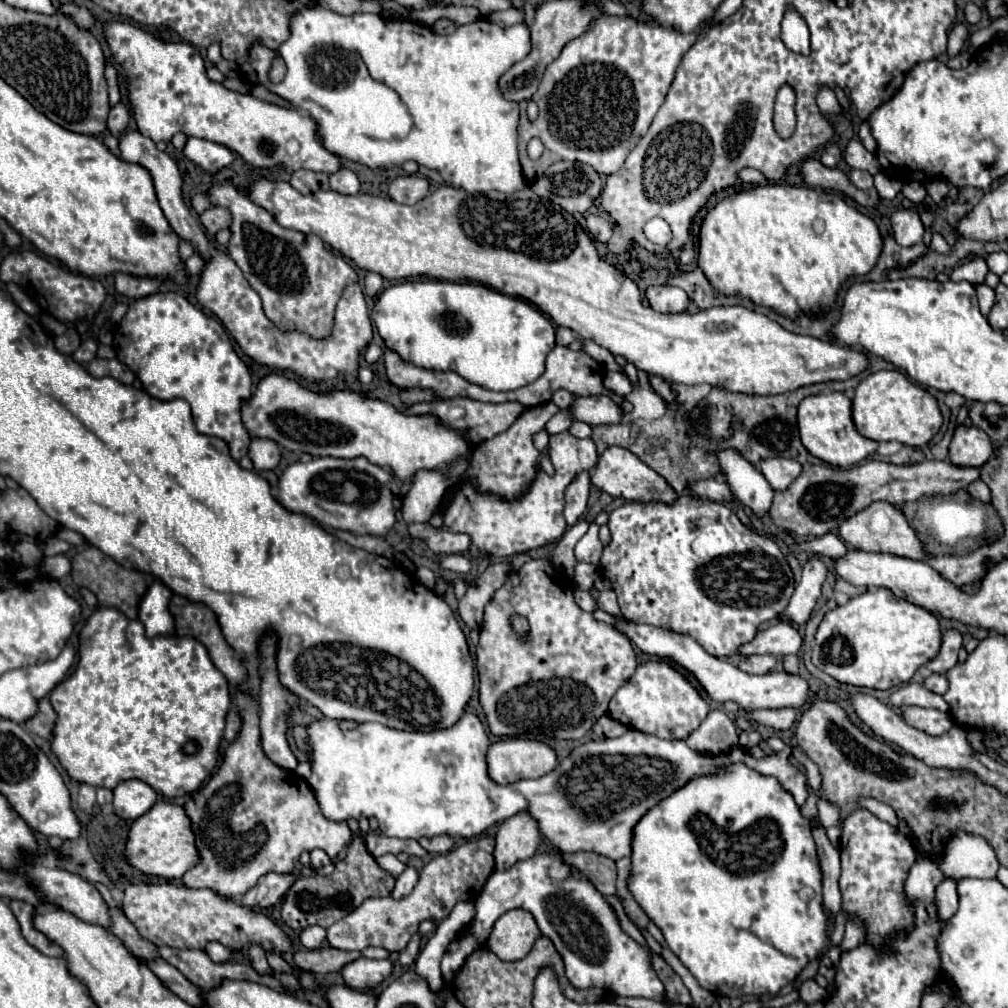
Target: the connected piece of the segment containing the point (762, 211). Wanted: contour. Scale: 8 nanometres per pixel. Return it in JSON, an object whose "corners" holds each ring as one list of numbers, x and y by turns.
{"corners":[[764,184,734,192,708,210,700,224,698,266,720,294,738,294,754,304,774,308,788,318,796,318,800,312,830,308,842,282,854,274,868,274,876,264,880,250,882,238,876,222,846,204,846,200,838,194,808,186]]}

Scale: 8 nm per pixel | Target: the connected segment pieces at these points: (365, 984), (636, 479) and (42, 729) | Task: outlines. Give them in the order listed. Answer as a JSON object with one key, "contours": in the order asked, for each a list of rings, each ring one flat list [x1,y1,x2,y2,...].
{"contours":[[[358,958,342,968,344,984,354,990,374,990,392,974,390,960]],[[612,446,608,448,600,458,596,468,592,470,592,484,604,492,608,492,614,498,624,498,630,502,662,502,662,504,674,504,678,500,678,494,674,488,650,466,646,466,638,456,634,456,626,448]],[[42,698,38,702,38,712,32,718,28,718,24,722,24,726,32,734,38,734,42,738,50,738,52,736,52,728,54,728,54,720,56,720,56,714,54,714,48,698]]]}

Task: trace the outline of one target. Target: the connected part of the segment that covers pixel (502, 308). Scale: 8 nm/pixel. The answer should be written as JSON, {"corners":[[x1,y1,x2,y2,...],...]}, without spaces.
{"corners":[[400,282,376,296,371,320,388,348,398,350,402,358,410,358,410,362,418,362,418,366,430,366,434,370,454,370,468,382,478,382,478,386,486,386,488,390,516,390,534,382,534,378,542,374,546,356,554,348,556,328,550,318,546,318,528,302,516,298,516,310,512,302,514,298,474,282]]}

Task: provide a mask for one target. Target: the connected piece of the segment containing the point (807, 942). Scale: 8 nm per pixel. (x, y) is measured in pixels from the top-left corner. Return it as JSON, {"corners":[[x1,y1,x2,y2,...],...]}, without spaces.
{"corners":[[744,762,722,764,722,766,718,766,716,772,694,776,692,780,688,780,688,784,684,784,674,794,670,794,668,798,660,800,656,806,652,806,634,826,630,860,632,860,632,868,630,868,630,876,628,876,630,894,640,904,640,908,646,912,646,916,662,930,670,950,682,960,682,964,688,970,694,970,692,976,700,982,700,986,706,988,706,966,702,966,702,958,698,958,698,954,702,954,702,948,704,948,704,954,706,954,704,962,708,964,708,988,706,990,710,990,718,998,720,996,742,998,742,996,778,994,784,986,788,986,804,970,804,966,802,966,802,962,798,962,798,958,814,960,814,958,820,958,830,948,828,926,832,924,832,916,822,904,822,872,820,872,820,862,818,862,818,854,816,854,816,844,814,844,814,838,810,832,810,822,800,814,800,808,794,802,794,796,788,790,784,790,782,784,774,776,764,776,764,774,748,768]]}

